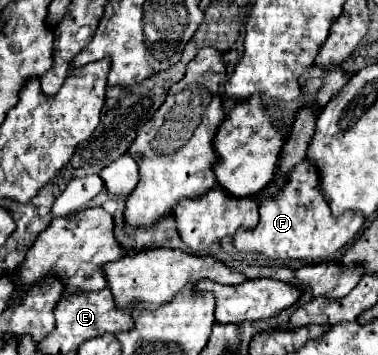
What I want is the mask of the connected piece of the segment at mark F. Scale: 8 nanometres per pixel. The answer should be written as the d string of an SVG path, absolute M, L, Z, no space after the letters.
M306 160L306 164L290 172L282 196L274 196L274 200L260 204L258 228L254 228L254 232L234 234L234 248L238 252L264 254L268 260L328 262L358 234L362 226L362 216L354 216L354 212L344 212L340 218L330 216L330 208L322 192L318 192L318 176L314 176L314 168L310 168L310 162Z

